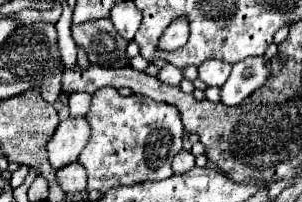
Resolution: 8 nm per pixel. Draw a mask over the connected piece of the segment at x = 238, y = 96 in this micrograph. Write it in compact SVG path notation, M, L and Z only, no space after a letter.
M249 57L235 63L227 83L221 87L221 103L239 105L267 81L269 71L269 59L265 57Z

